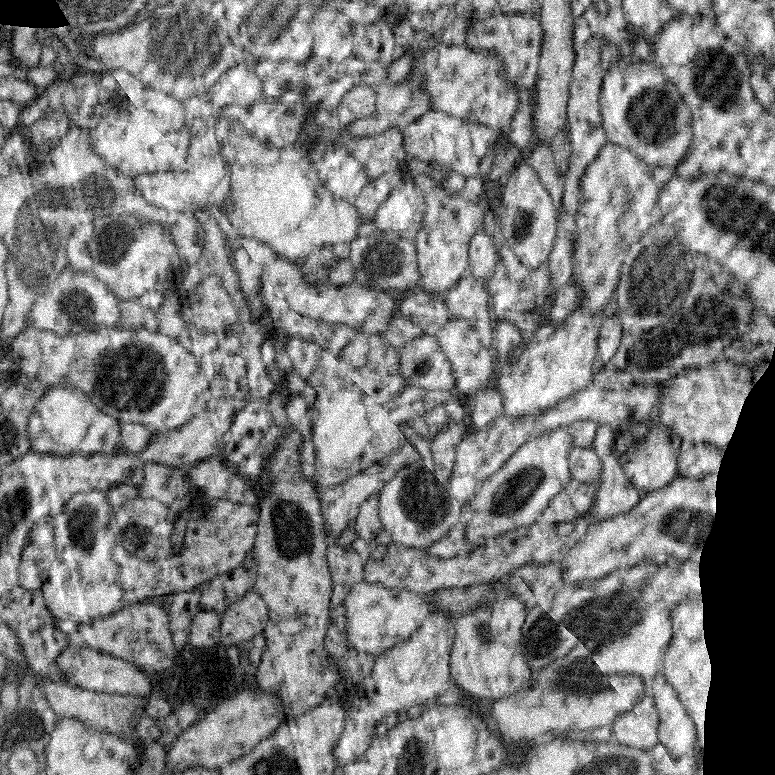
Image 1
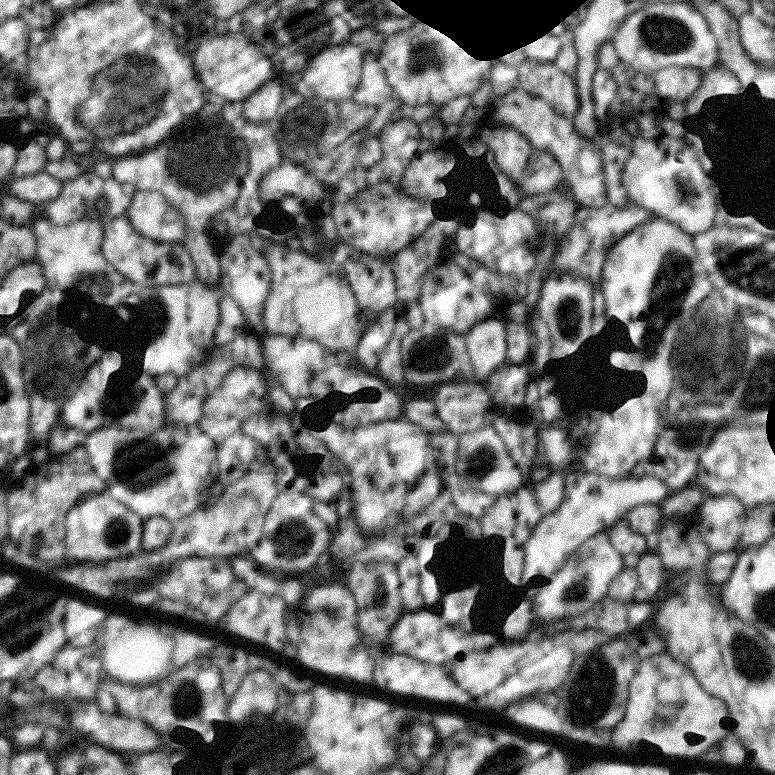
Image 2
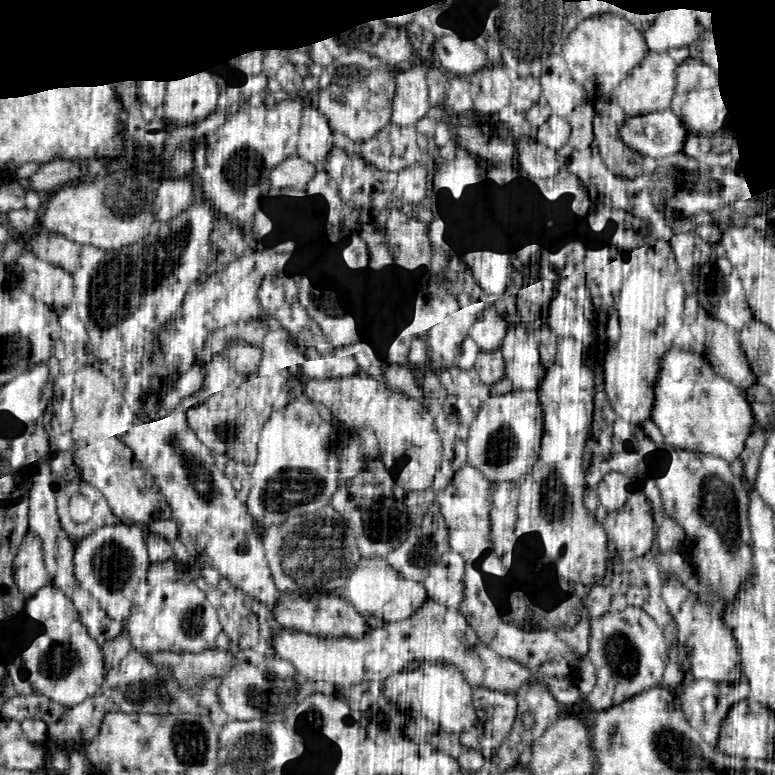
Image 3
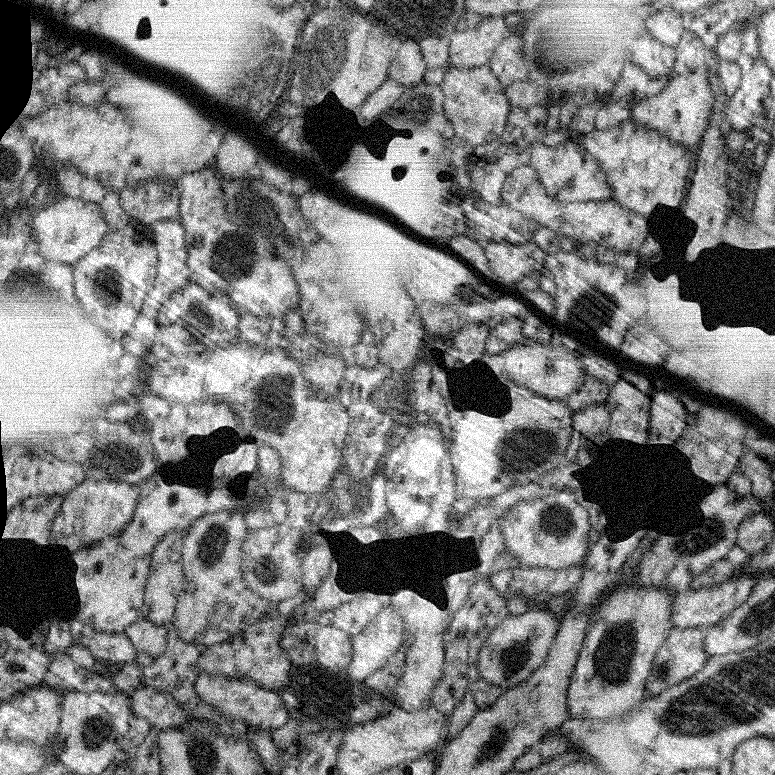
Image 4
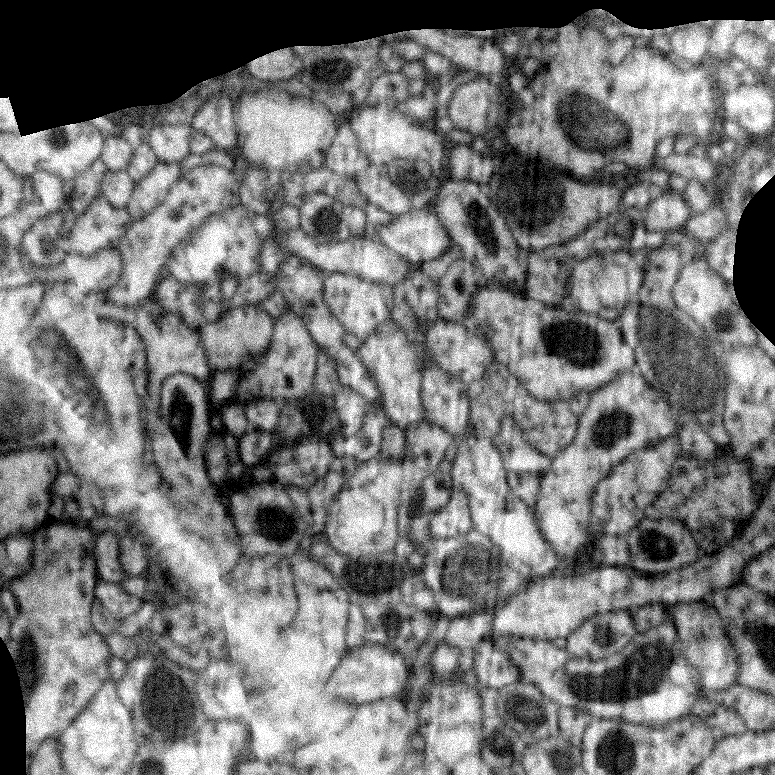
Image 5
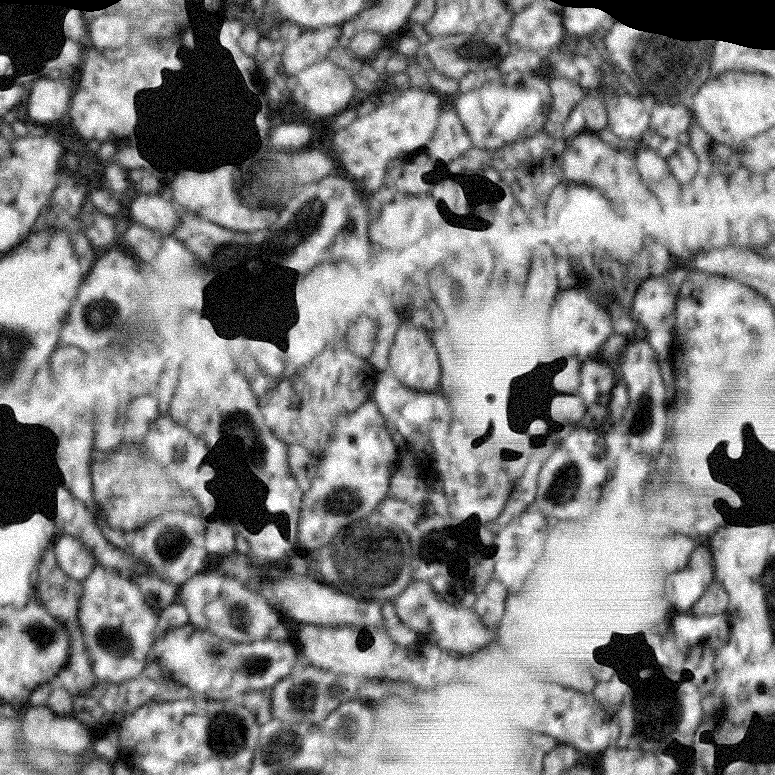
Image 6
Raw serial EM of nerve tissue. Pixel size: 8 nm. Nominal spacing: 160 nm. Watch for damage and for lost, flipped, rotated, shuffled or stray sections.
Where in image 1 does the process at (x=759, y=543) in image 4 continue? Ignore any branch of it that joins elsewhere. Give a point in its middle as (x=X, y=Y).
(x=587, y=468)

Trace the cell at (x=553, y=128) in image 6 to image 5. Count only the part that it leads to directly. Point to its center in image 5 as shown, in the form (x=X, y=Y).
(x=215, y=118)

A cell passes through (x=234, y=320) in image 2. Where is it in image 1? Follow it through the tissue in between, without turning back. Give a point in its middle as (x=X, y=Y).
(x=35, y=209)

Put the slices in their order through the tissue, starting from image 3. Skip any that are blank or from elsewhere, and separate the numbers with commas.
3, 6, 5, 2, 1, 4

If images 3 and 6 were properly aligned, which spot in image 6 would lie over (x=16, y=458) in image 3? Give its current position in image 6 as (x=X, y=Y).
(x=122, y=419)

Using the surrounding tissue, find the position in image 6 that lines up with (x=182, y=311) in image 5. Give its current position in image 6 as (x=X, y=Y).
(x=645, y=273)

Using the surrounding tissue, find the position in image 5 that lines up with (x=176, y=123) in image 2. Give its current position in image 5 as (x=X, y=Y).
(x=536, y=157)

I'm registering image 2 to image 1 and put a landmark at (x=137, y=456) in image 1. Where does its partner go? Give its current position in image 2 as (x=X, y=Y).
(x=171, y=551)

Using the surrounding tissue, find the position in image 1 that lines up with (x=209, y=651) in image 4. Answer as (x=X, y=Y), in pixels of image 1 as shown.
(x=86, y=623)

